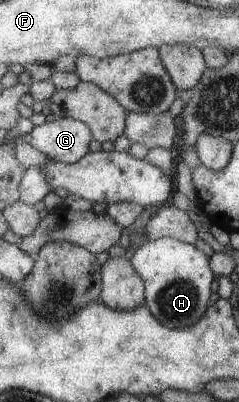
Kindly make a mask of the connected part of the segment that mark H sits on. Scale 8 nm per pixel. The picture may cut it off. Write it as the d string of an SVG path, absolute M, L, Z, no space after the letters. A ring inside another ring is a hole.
M172 237L147 240L133 250L129 261L143 280L143 303L158 322L168 328L182 328L204 314L210 304L210 284L216 277L210 270L209 258L193 244Z

